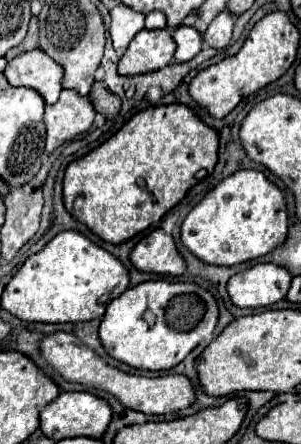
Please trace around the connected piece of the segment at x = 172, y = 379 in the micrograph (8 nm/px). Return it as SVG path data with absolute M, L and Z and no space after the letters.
M55 332L49 334L41 342L41 354L43 358L69 382L77 382L89 388L105 390L113 396L117 396L127 408L141 410L145 414L175 414L179 410L189 408L195 402L195 388L191 380L183 374L169 374L169 376L135 376L127 374L119 368L109 366L95 350L91 350L87 344L83 344L75 334L67 332Z

